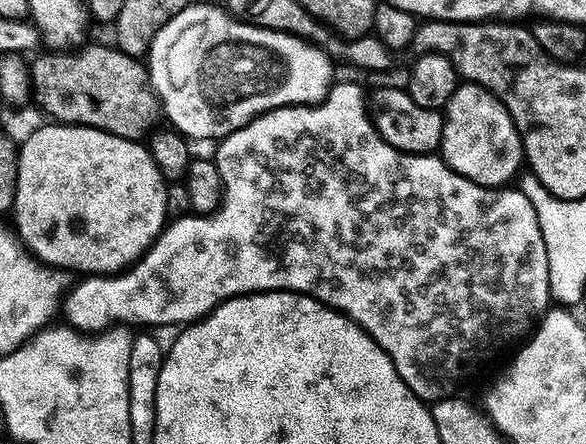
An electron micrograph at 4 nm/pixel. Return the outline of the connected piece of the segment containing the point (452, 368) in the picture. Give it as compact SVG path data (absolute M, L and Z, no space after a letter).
M341 81L332 84L326 99L317 105L286 105L283 109L274 109L222 138L218 142L219 157L217 156L219 174L223 180L223 199L219 202L219 208L210 215L176 216L152 243L151 248L126 271L114 276L84 276L81 280L83 282L76 289L74 286L62 302L62 312L67 312L66 324L85 334L94 334L114 323L130 327L183 327L206 317L216 305L230 297L242 297L244 293L304 293L356 321L380 345L385 355L393 359L393 367L397 367L397 375L405 379L409 391L428 403L456 396L460 392L458 389L470 377L477 376L502 353L510 354L516 346L526 341L552 304L549 259L545 255L545 239L541 239L541 223L537 223L537 211L533 211L533 203L525 199L518 187L490 189L465 179L448 167L442 156L403 153L400 149L394 149L375 130L375 123L369 116L369 101L365 93L363 97L362 87L351 81Z

